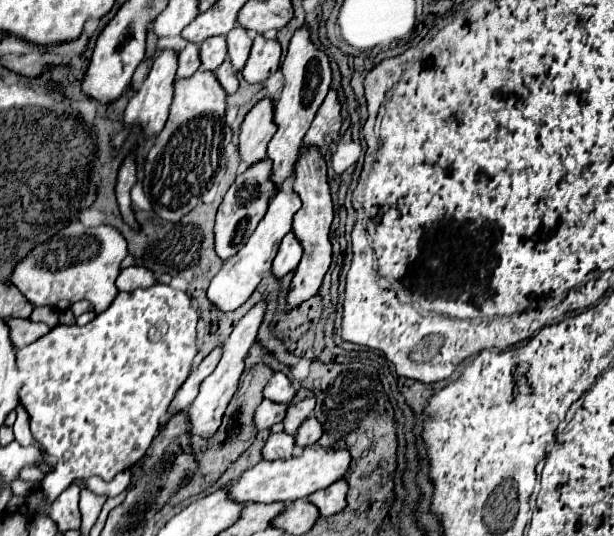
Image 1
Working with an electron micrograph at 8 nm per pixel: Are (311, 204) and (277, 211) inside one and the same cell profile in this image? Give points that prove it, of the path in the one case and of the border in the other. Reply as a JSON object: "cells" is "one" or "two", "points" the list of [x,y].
{"cells":"two","points":[[292,230],[294,214],[296,214],[296,212],[301,208],[301,200],[299,199],[299,194],[296,191],[294,191]]}

